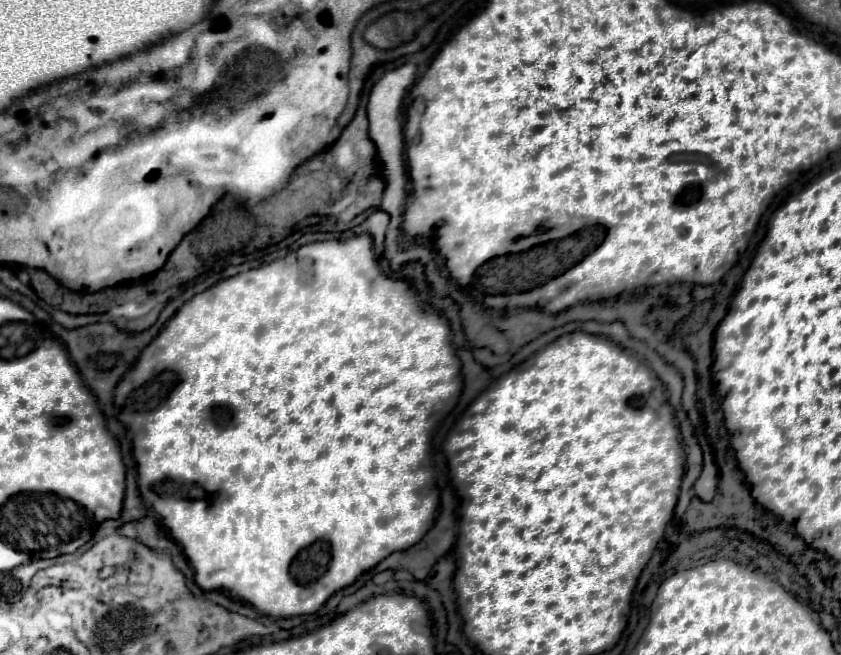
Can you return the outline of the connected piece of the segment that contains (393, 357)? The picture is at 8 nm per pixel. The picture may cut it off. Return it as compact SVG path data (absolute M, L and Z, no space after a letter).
M356 234L348 240L310 242L284 258L270 262L268 290L260 290L260 268L254 268L226 278L188 300L144 348L136 366L122 378L114 392L114 402L118 418L130 426L134 436L134 458L138 462L138 488L142 500L160 514L162 526L182 546L194 566L198 586L202 590L226 590L232 596L250 602L262 614L288 618L316 612L334 592L350 586L362 572L374 568L388 554L420 542L428 532L440 496L432 468L422 464L422 460L426 458L436 404L462 390L460 370L462 362L452 352L452 330L448 320L420 304L412 282L384 276L372 252L372 238L368 234Z

